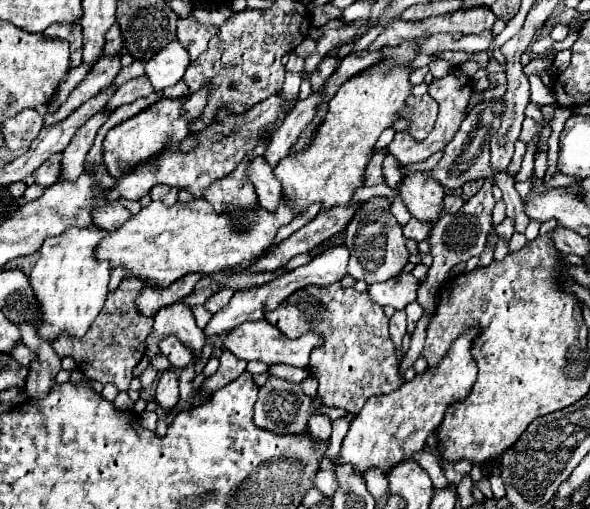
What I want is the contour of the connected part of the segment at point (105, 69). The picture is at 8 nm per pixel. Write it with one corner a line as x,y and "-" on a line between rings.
102,56
100,62
96,62
96,66
92,66
90,74
70,92
66,102
60,104
60,108
56,112
44,114
44,126
52,126
52,124
58,124
64,118
68,118
68,114
72,114
72,110
78,110
86,100
94,98
104,86
110,86
118,72
120,72
120,56
114,56
114,58

